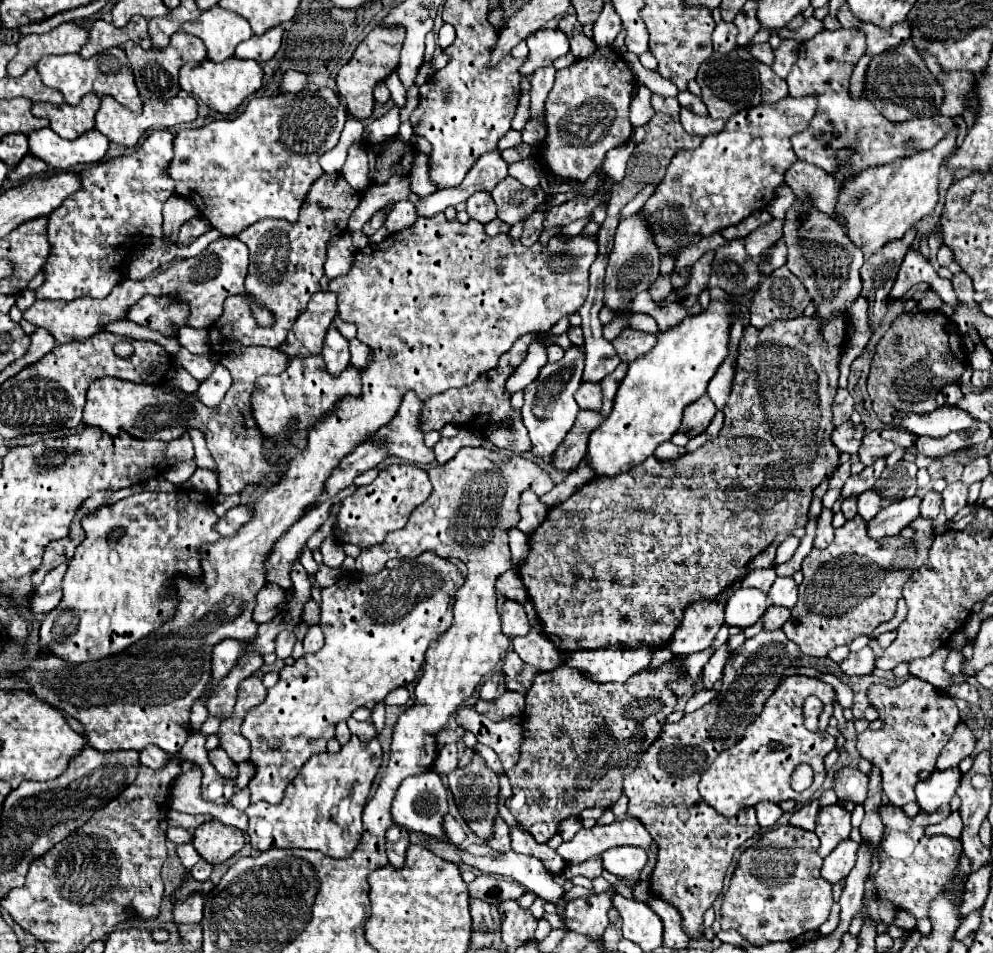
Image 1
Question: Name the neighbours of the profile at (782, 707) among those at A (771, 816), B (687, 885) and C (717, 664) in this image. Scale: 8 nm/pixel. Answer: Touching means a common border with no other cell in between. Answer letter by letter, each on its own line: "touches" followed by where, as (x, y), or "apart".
A: touches (766, 800)
B: touches (725, 749)
C: apart

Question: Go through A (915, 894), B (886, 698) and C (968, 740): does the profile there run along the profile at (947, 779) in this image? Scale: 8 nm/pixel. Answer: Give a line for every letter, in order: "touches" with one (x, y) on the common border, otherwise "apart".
A: touches (935, 811)
B: touches (914, 791)
C: touches (946, 768)

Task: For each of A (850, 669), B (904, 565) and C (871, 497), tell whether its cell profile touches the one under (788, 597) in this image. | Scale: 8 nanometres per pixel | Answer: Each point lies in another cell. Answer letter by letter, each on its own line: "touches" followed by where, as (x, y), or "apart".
A: apart
B: touches (797, 598)
C: apart

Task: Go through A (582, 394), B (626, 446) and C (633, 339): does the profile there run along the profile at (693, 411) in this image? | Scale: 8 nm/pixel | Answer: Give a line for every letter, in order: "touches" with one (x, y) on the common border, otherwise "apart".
A: apart
B: touches (683, 413)
C: apart

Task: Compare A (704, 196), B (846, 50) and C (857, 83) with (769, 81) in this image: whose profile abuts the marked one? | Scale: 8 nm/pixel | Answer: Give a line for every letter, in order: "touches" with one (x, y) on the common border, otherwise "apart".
A: touches (775, 101)
B: touches (787, 86)
C: apart

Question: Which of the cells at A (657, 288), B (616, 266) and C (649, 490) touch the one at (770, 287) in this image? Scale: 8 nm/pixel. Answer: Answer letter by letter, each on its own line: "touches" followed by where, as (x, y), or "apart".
A: apart
B: apart
C: touches (774, 322)

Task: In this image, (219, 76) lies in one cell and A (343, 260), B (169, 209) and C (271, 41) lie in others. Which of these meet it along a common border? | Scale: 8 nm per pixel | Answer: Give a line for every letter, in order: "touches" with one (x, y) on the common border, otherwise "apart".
A: apart
B: apart
C: touches (247, 59)

